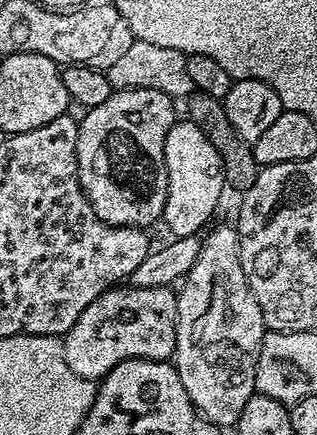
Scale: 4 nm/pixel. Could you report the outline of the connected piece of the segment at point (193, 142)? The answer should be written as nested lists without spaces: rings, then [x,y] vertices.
[[[176,121],[169,129],[169,137],[165,137],[165,165],[167,196],[162,222],[167,223],[172,236],[199,235],[212,222],[210,219],[219,207],[219,198],[225,192],[221,157],[217,157],[213,141],[209,141],[209,137],[201,133],[197,124]]]

